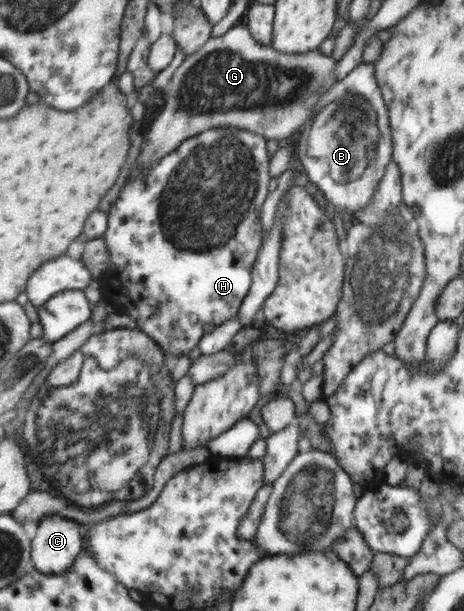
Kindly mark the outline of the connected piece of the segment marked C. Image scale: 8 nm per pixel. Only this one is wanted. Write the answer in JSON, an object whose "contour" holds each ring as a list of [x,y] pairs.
{"contour":[[[45,516],[38,522],[38,530],[32,540],[34,569],[43,574],[68,572],[84,550],[81,524],[75,518]]]}

